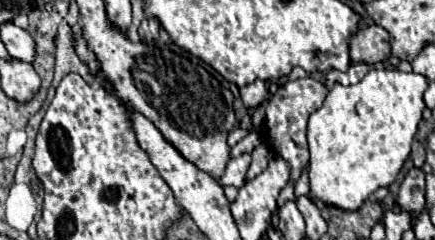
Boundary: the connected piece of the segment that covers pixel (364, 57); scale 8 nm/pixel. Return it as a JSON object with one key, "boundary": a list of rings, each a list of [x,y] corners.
{"boundary":[[[379,25],[363,27],[357,31],[355,39],[351,39],[351,59],[355,63],[375,65],[387,61],[389,57],[391,57],[389,33]]]}

